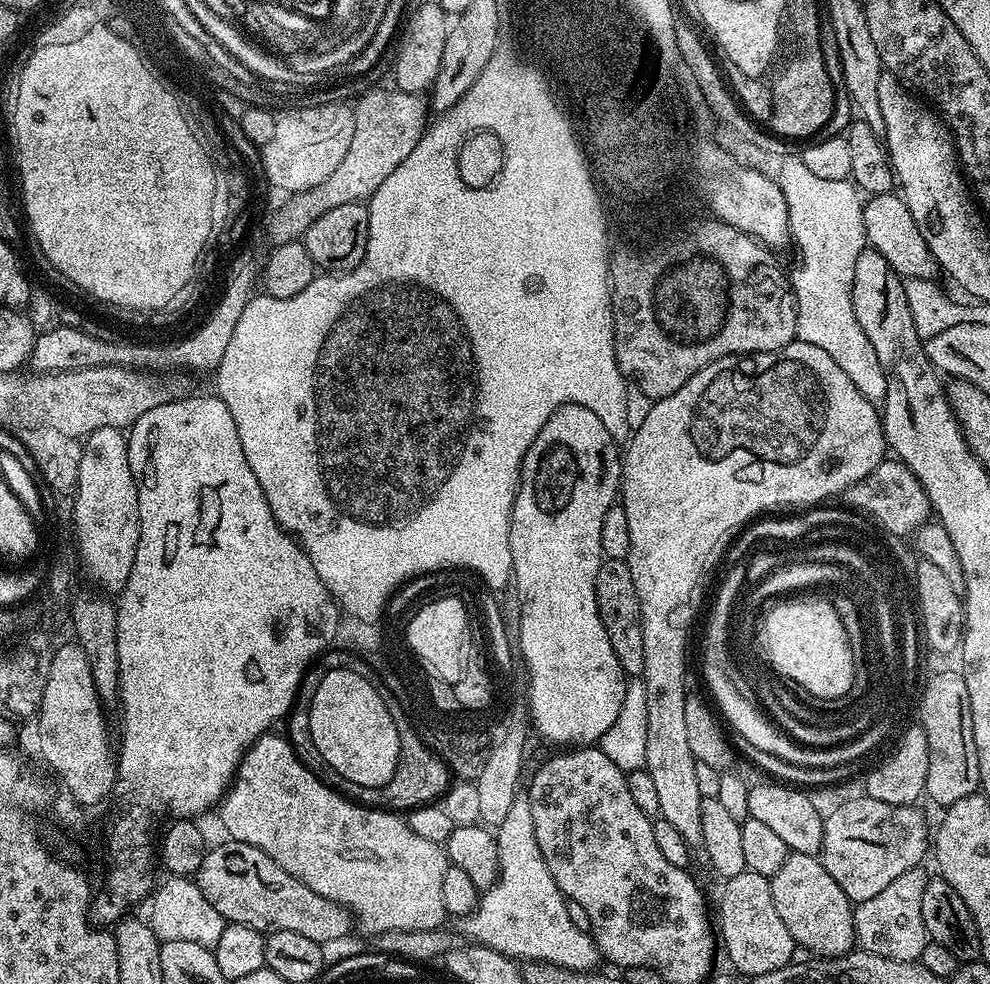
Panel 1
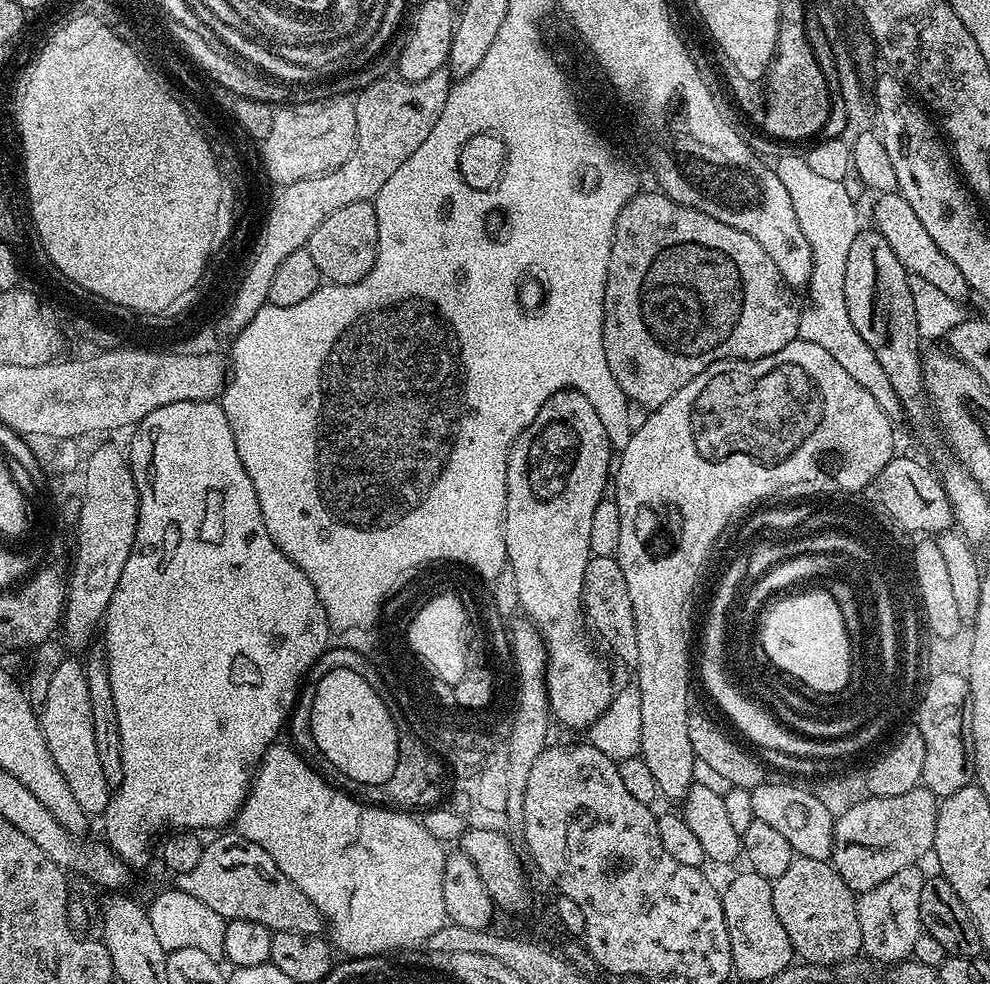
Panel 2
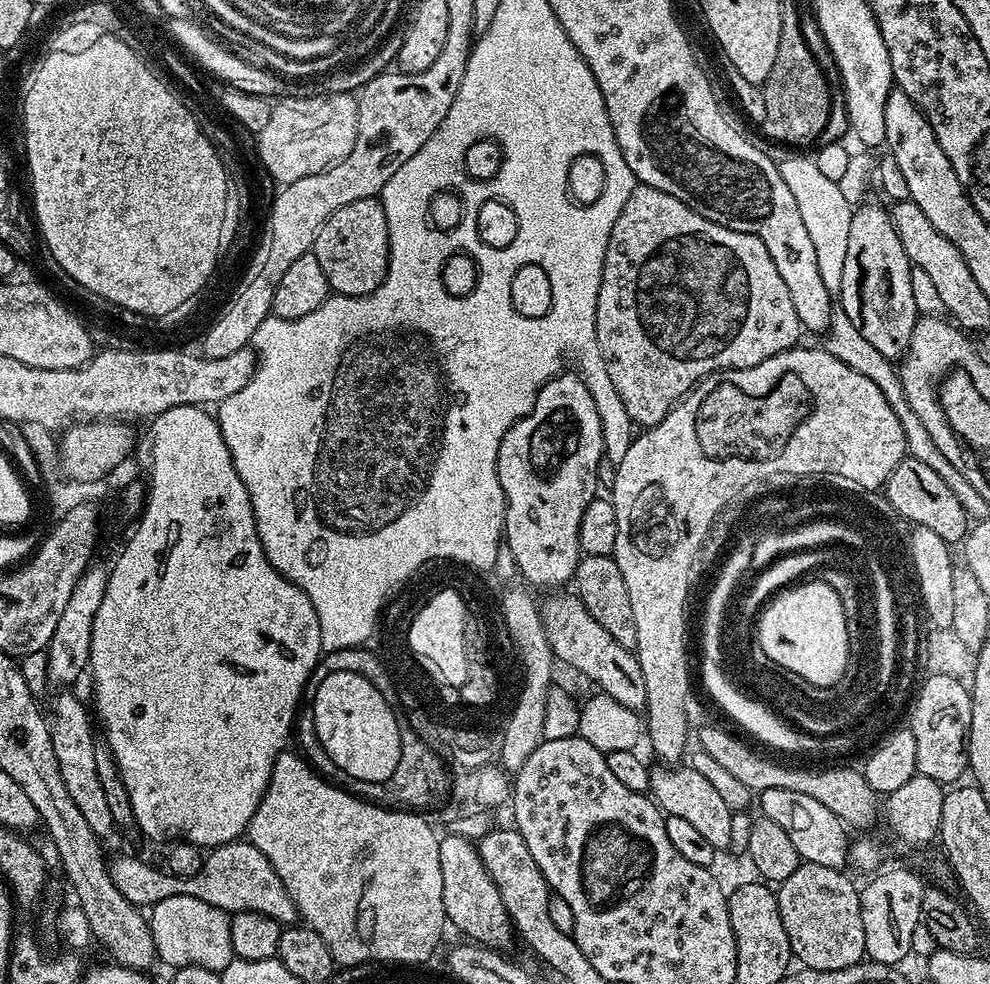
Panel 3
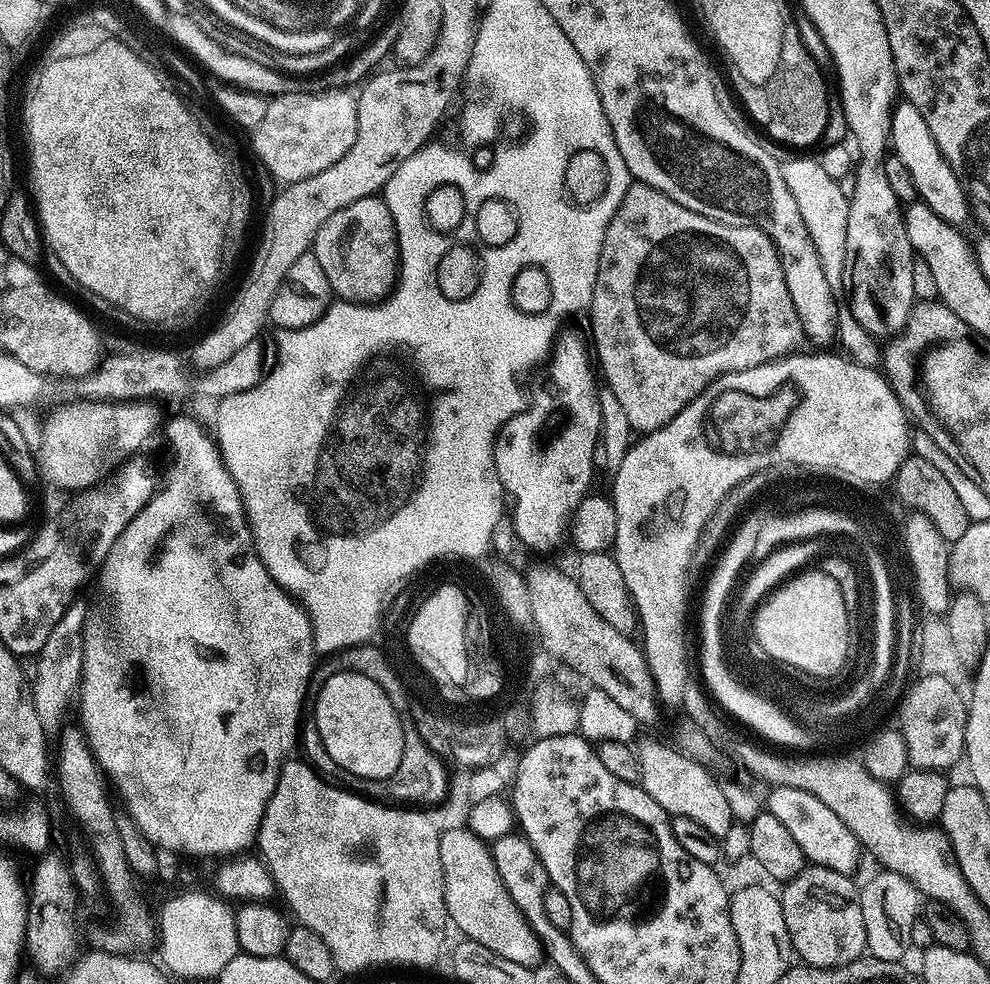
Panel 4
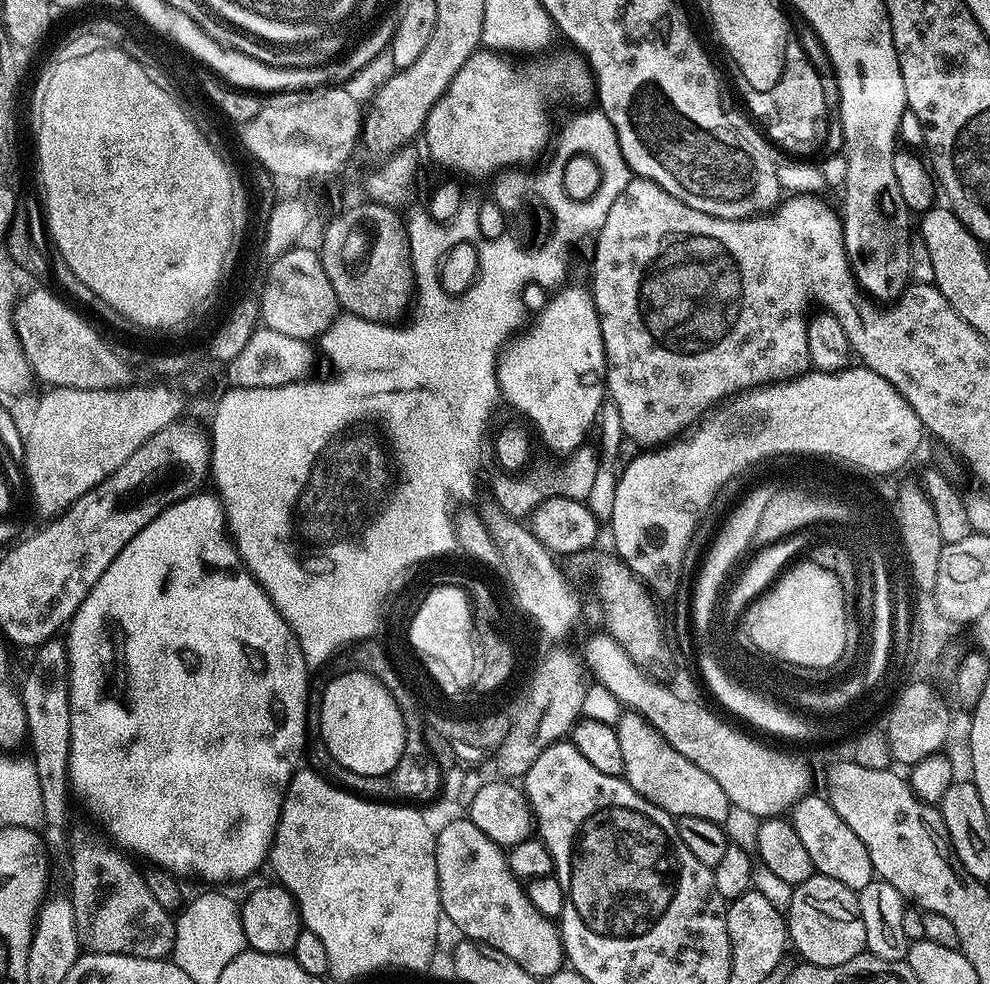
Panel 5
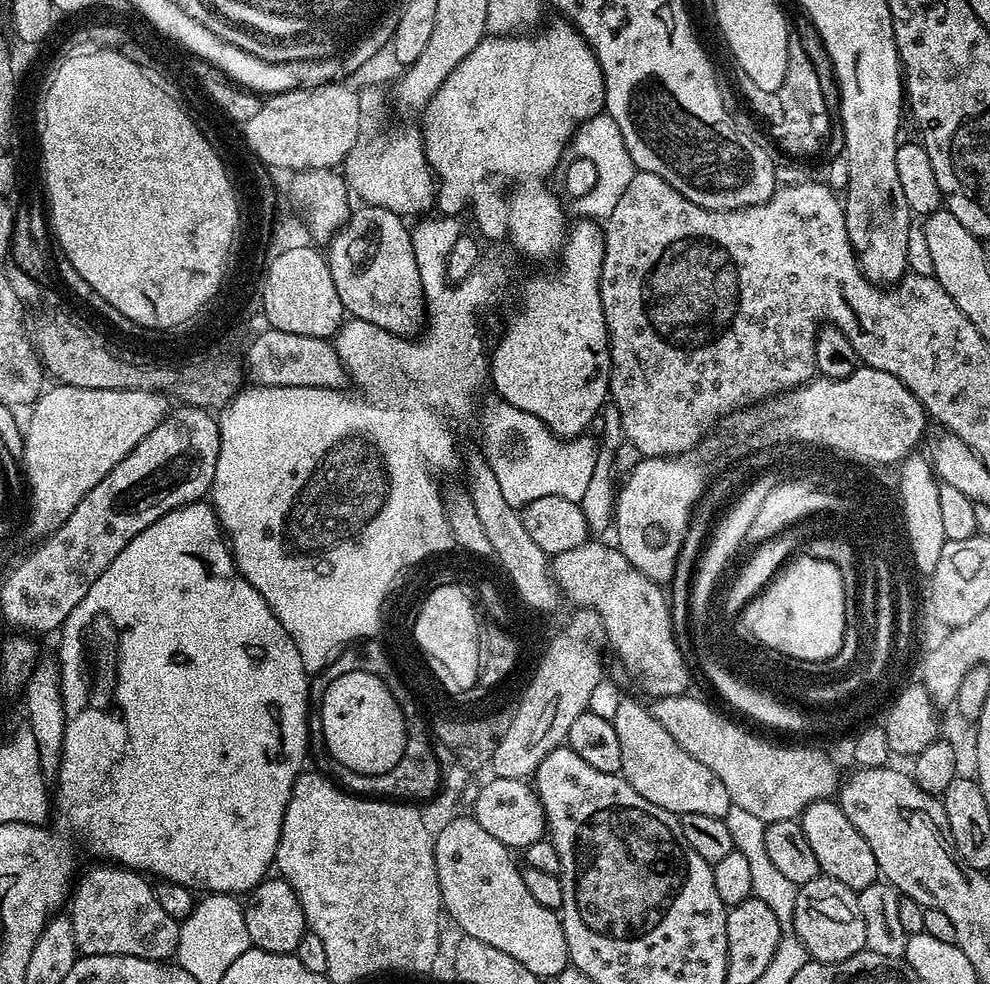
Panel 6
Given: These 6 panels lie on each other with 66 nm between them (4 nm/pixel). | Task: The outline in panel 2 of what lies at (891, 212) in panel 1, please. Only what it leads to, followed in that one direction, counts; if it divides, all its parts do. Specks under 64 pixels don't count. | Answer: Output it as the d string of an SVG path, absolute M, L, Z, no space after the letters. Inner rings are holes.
M899 191L877 195L875 200L876 205L872 208L872 220L876 223L873 224L875 231L879 232L882 238L886 238L890 250L894 250L894 258L902 262L908 275L931 282L935 288L942 290L942 294L957 302L963 301L963 296L969 295L970 289L966 278L962 278L962 270L958 270L958 266L950 262L950 258L946 258L942 250L938 250L938 242L934 242L930 234L926 234L926 226L922 226L918 214L914 214L910 202L906 202L906 198L901 196Z

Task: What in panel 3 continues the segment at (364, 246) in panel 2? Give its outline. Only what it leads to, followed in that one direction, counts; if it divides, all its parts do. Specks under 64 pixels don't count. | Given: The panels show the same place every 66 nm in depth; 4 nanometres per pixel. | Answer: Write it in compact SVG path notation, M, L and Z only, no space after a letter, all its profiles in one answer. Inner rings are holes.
M379 199L350 202L350 206L342 206L326 218L326 222L316 232L316 240L310 251L318 258L322 266L322 274L326 274L329 289L338 296L365 296L374 292L379 284L388 276L388 227L386 214Z

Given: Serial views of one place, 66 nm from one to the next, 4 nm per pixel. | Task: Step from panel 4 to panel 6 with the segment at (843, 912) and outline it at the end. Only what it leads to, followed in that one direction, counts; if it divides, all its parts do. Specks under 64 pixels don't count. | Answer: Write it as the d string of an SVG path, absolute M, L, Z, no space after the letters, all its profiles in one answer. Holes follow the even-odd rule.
M821 875L797 889L791 927L809 957L827 964L845 961L867 947L859 895L832 876Z

